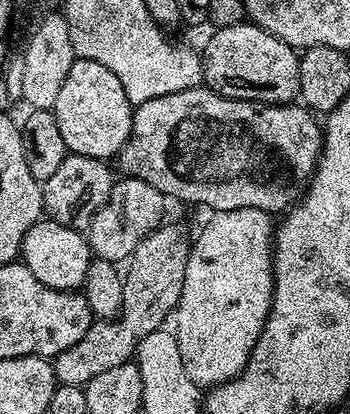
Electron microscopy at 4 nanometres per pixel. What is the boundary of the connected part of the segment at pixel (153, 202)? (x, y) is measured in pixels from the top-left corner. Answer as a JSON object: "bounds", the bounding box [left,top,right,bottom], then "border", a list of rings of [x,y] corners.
{"bounds":[88,177,167,265],"border":[[[122,177],[115,182],[108,201],[92,217],[88,228],[88,242],[91,252],[97,258],[106,259],[115,265],[129,260],[131,253],[140,245],[145,235],[150,235],[163,222],[162,210],[167,200],[148,181]]]}

